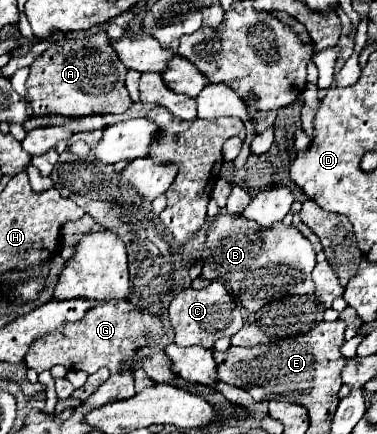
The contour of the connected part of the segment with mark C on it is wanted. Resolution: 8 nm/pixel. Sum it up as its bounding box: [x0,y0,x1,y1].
[168,281,242,349]

